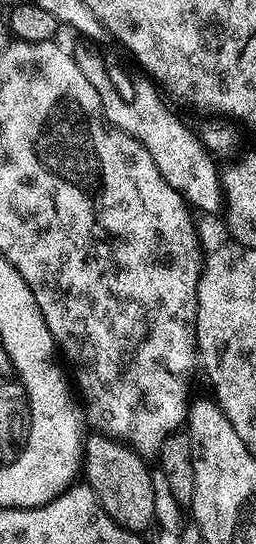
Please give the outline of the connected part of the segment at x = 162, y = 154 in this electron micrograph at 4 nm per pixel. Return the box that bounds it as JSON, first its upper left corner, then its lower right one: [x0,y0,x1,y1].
[82,59,226,215]

